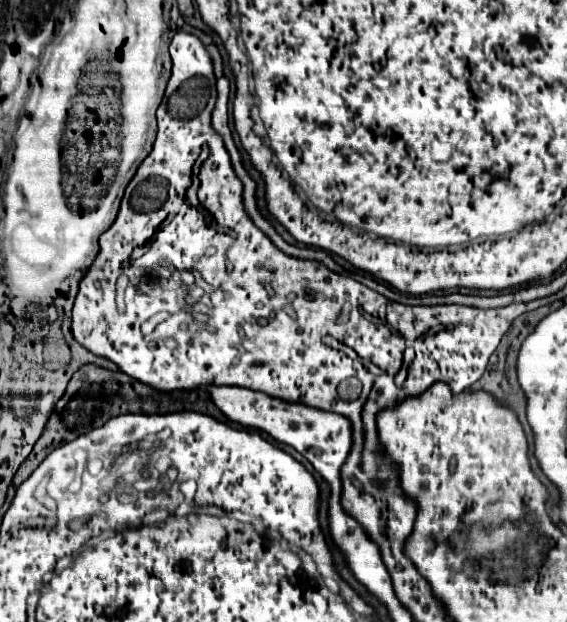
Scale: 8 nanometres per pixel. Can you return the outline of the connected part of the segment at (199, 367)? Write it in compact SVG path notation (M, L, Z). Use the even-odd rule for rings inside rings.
M179 32L171 40L169 54L173 60L171 78L163 96L161 106L157 108L157 122L159 132L157 140L153 144L151 154L141 162L137 174L125 188L125 196L121 200L119 214L111 228L101 234L99 238L99 254L91 268L85 272L79 284L79 294L75 298L73 306L73 336L79 344L89 348L91 352L105 356L113 362L119 362L121 370L129 376L159 388L159 390L177 390L177 388L199 388L203 384L235 384L245 386L251 390L265 392L273 398L291 402L291 404L305 404L315 406L317 410L335 412L353 424L352 447L341 468L341 506L343 510L359 520L365 526L365 532L371 534L371 540L381 548L397 548L397 554L403 554L403 542L413 530L413 506L397 494L397 482L393 482L393 466L385 466L381 458L375 456L377 450L377 430L375 430L375 418L373 414L377 408L391 404L393 400L387 400L387 396L375 396L379 402L363 402L367 400L375 381L373 375L367 368L363 368L360 358L351 359L341 350L335 350L323 342L325 334L331 334L333 338L341 340L343 344L349 342L349 348L357 352L357 356L373 362L379 366L385 374L385 342L401 342L401 348L411 346L415 350L415 356L409 364L407 378L403 380L403 386L399 386L399 394L395 396L407 396L407 394L421 394L429 388L435 380L449 382L453 392L463 392L471 384L475 384L481 374L487 368L489 356L499 346L503 334L509 330L511 322L521 316L523 312L537 310L539 306L547 304L547 298L539 298L527 304L513 304L505 308L493 308L493 310L477 310L467 306L403 306L397 302L387 300L385 296L373 292L371 288L363 286L361 282L333 274L319 262L301 262L297 258L289 258L287 254L281 254L267 238L261 234L253 222L249 222L243 206L241 206L241 182L233 174L229 154L211 130L211 110L215 106L215 76L213 76L213 64L211 58L201 44L199 38ZM203 144L211 148L209 158L203 162L203 168L199 172L199 192L197 198L201 206L211 214L211 230L205 226L205 230L185 230L185 238L205 238L205 242L169 242L169 238L177 238L177 234L169 234L165 230L166 218L169 214L175 214L175 226L199 226L205 224L204 216L186 200L186 190L191 185L191 176L195 160L201 154ZM168 188L168 198L172 206L165 210L165 190ZM133 194L137 194L137 202L145 206L141 214L137 214L137 242L133 242ZM153 316L161 316L155 324L153 332L143 334L141 326L151 320ZM387 324L397 332L387 332ZM355 376L363 382L363 392L359 400L347 402L341 400L337 394L337 386L343 378ZM373 482L385 482L385 490L377 490Z

